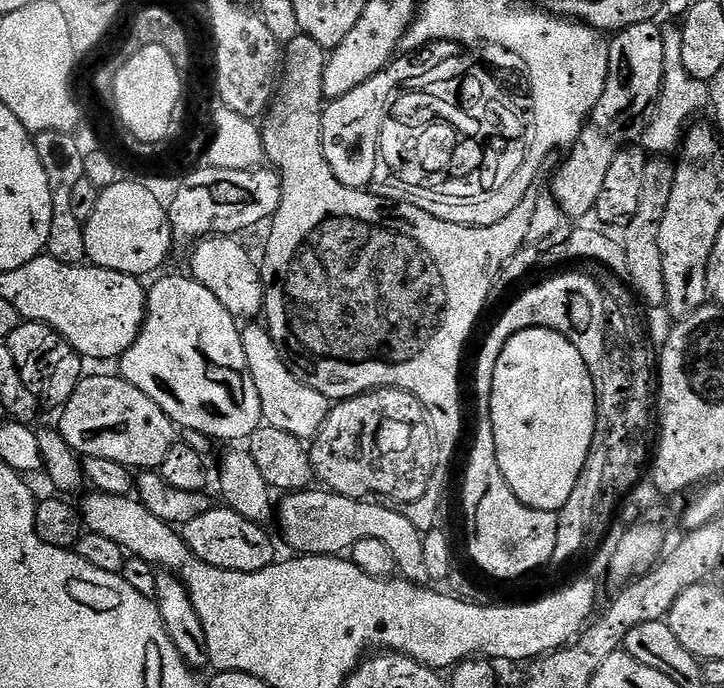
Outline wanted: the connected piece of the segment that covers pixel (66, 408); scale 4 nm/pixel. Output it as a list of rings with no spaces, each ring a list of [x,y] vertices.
[[[119,375],[92,376],[84,379],[70,394],[59,413],[58,430],[62,438],[81,458],[110,458],[133,470],[156,470],[170,454],[172,445],[177,443],[177,425],[172,419],[142,390]]]

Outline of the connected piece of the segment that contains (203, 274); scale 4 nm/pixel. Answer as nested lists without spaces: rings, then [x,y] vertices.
[[[214,235],[204,237],[191,249],[191,252],[193,252],[190,275],[202,286],[206,286],[206,290],[210,290],[214,294],[214,298],[218,298],[218,302],[222,302],[222,306],[226,306],[228,313],[236,317],[237,321],[252,322],[259,317],[256,315],[261,315],[264,312],[264,284],[260,281],[260,269],[257,261],[252,261],[251,254],[236,240],[239,239],[232,236]]]

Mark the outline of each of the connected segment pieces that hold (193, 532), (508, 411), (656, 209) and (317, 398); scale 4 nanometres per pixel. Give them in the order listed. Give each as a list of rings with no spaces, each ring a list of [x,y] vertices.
[[[209,507],[206,514],[198,514],[194,522],[183,525],[182,535],[192,553],[210,566],[235,572],[257,572],[273,564],[272,540],[267,532],[269,529],[242,518],[242,514],[233,508],[219,507]]]
[[[531,328],[514,334],[514,338],[510,338],[510,342],[506,342],[506,346],[494,366],[490,414],[492,415],[494,446],[496,447],[498,466],[506,478],[506,482],[510,482],[510,490],[514,490],[516,497],[534,510],[559,513],[560,508],[566,506],[570,494],[574,494],[574,486],[578,486],[578,478],[586,466],[592,439],[596,433],[596,391],[594,390],[594,382],[590,378],[590,370],[586,366],[582,354],[578,354],[578,350],[574,350],[574,346],[562,334],[558,334],[549,328]]]
[[[649,155],[642,181],[642,195],[638,197],[638,210],[623,229],[622,243],[626,250],[628,280],[636,280],[640,296],[648,304],[665,303],[662,254],[658,250],[658,230],[662,230],[662,218],[666,218],[666,206],[670,206],[670,194],[674,191],[676,165],[667,155]]]
[[[249,323],[241,331],[240,337],[242,350],[246,350],[246,366],[250,366],[250,378],[254,378],[254,386],[258,386],[263,423],[270,428],[286,430],[286,434],[294,434],[305,442],[311,441],[326,422],[330,401],[322,394],[318,394],[318,390],[303,384],[288,369],[288,364],[284,361],[284,353],[280,351],[263,323]]]

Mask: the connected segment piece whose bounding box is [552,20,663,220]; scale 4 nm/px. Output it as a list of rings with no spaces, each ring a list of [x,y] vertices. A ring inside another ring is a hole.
[[[656,20],[638,22],[638,26],[623,28],[611,37],[608,45],[608,73],[606,74],[606,90],[602,90],[602,98],[598,98],[598,106],[588,116],[580,137],[576,139],[567,153],[568,161],[560,168],[552,188],[556,191],[555,203],[560,205],[567,219],[582,218],[595,209],[598,194],[602,194],[602,182],[606,182],[606,173],[610,171],[610,162],[621,150],[635,145],[641,139],[643,131],[651,122],[653,109],[663,88],[663,50],[662,27]]]

